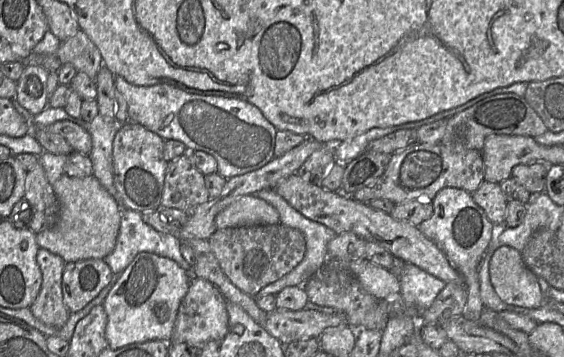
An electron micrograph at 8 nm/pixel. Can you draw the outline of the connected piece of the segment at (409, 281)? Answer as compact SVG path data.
M404 262L399 275L400 295L405 303L420 311L427 309L446 283L412 263Z

